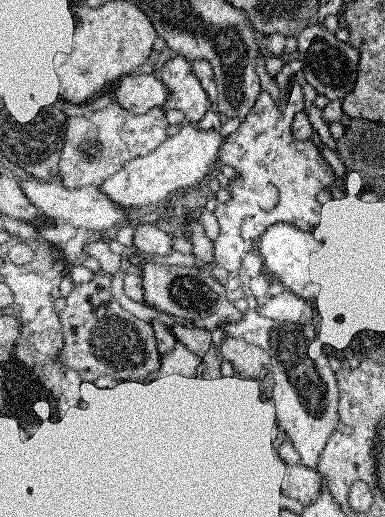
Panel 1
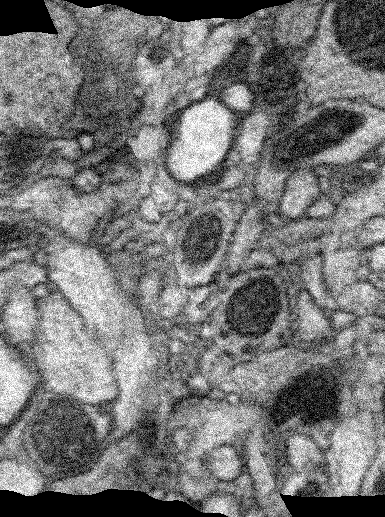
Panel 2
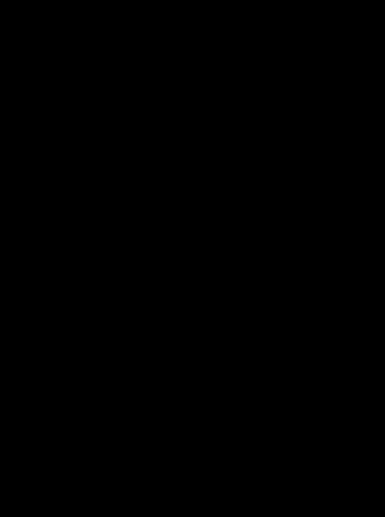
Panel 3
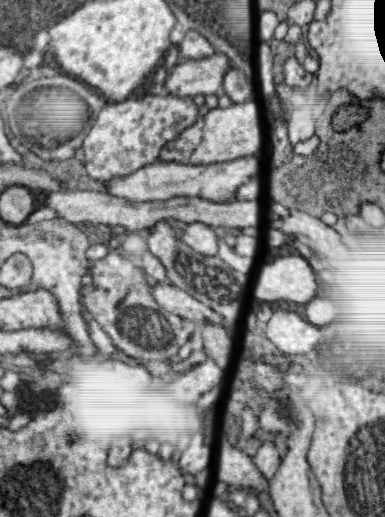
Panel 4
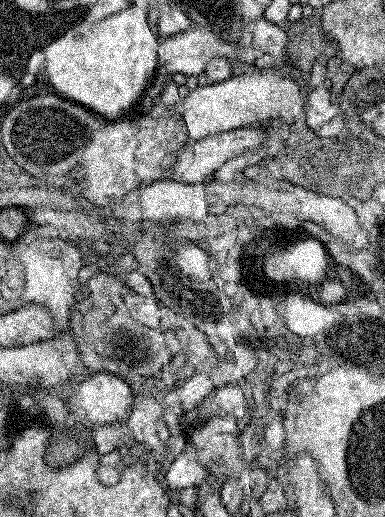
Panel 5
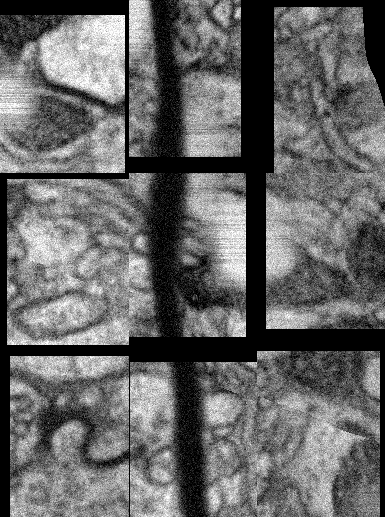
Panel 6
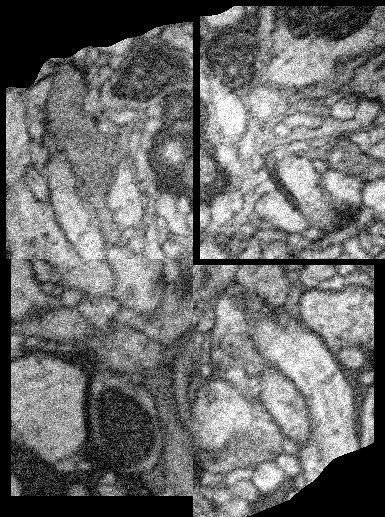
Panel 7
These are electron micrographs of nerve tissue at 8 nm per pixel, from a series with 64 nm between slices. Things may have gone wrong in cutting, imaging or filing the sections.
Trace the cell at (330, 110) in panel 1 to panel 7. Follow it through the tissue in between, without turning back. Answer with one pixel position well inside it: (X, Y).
(37, 181)

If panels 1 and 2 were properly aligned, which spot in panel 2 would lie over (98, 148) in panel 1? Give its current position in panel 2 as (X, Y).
(76, 366)

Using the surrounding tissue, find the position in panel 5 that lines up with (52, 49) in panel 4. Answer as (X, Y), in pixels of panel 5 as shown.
(45, 68)

